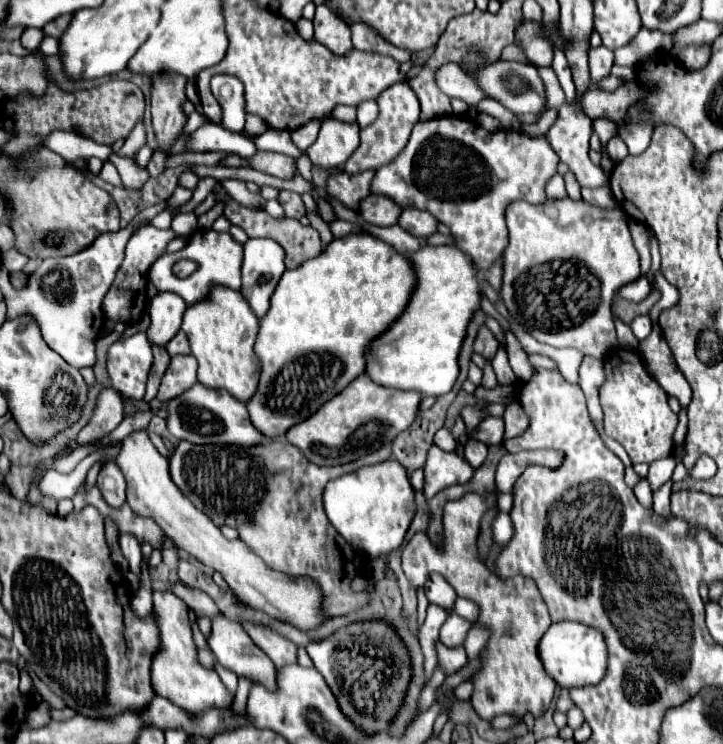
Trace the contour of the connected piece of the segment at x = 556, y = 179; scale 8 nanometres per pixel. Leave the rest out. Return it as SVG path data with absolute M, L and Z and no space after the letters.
M554 175L546 183L546 195L548 195L548 199L564 199L566 197L566 187L564 187L562 175Z

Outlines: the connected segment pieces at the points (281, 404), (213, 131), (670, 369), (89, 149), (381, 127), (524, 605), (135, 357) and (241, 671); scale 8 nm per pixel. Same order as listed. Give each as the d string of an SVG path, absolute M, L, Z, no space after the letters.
M350 233L334 239L318 257L294 271L286 271L280 285L276 285L268 313L260 319L260 331L254 345L262 371L258 389L246 403L252 425L268 439L284 437L292 425L306 421L320 405L330 401L336 393L342 393L350 381L364 371L366 343L388 329L398 313L404 311L414 285L416 277L406 255L368 233Z
M206 123L204 127L194 131L190 139L190 149L192 151L226 151L226 153L236 153L243 158L250 157L258 151L250 139L246 139L240 133L226 131L216 123Z
M658 323L652 325L652 333L648 335L648 339L644 339L640 343L638 349L640 349L646 369L662 385L662 389L666 389L668 395L678 397L682 407L688 407L692 389L690 389L688 381L684 379L684 375L676 369L672 351L668 349L668 343L664 341Z
M54 131L52 135L44 137L44 145L48 149L52 149L54 153L62 155L68 163L76 161L76 159L90 159L90 157L98 157L102 161L108 159L108 155L112 153L112 147L108 145L100 145L92 139L86 139L82 135L76 135L72 131Z
M406 81L388 87L384 93L380 93L380 97L376 101L378 101L378 107L380 107L380 115L372 125L362 129L360 147L346 161L346 173L350 173L350 175L362 173L362 171L368 171L368 169L376 171L376 169L392 163L394 157L398 157L400 151L404 149L404 145L408 143L412 127L418 121L420 101L418 101L416 93L412 91L412 87Z
M466 493L458 501L448 501L444 505L444 533L442 545L434 545L426 531L418 531L402 551L402 569L408 581L420 589L428 581L430 573L440 573L456 591L458 597L474 601L478 605L478 627L490 631L486 647L480 651L480 669L472 675L472 705L482 719L494 719L502 713L514 713L520 719L526 711L532 711L534 717L540 717L552 701L554 679L544 671L536 645L544 631L550 627L550 615L536 583L526 575L516 575L508 579L496 577L484 561L480 561L476 551L476 535L482 513L488 507L494 507L496 495L488 499Z
M140 331L124 341L112 344L107 353L106 367L112 387L122 397L142 399L146 377L152 365L152 351L146 331Z
M224 615L212 619L212 635L208 639L210 649L218 657L218 663L226 669L234 671L238 677L250 677L254 685L266 685L266 689L276 689L276 667L272 665L272 659L260 651L260 647L254 645L254 641L248 637L248 633L238 625L226 619Z

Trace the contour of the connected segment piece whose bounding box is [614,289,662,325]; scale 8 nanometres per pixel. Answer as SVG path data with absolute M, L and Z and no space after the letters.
M652 291L644 301L640 301L640 303L630 303L630 301L616 301L614 303L614 313L624 321L624 323L632 323L632 319L634 317L638 317L638 315L648 315L650 313L650 309L660 301L660 291Z

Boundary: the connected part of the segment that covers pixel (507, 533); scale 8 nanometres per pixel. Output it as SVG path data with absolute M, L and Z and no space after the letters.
M498 513L492 521L492 533L494 533L494 543L506 545L512 537L512 523L508 513Z

